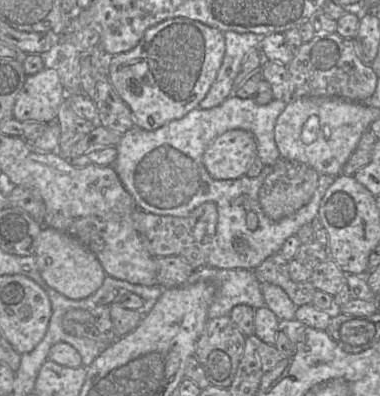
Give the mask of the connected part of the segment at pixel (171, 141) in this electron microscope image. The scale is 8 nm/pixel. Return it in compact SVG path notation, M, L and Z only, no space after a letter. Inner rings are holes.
M231 95L215 107L196 108L155 130L134 127L121 136L116 146L118 154L113 167L137 208L156 215L185 217L205 203L216 203L218 222L214 249L208 257L207 266L194 270L188 281L205 280L215 284L217 292L207 311L209 320L228 315L238 305L254 309L266 307L260 283L252 270L268 257L279 254L289 237L296 236L302 226L317 218L320 201L335 177L321 174L319 186L310 202L295 214L274 221L264 213L258 200L259 189L270 173L270 167L265 167L255 178L243 176L220 180L209 174L203 162L206 148L218 136L235 129L251 133L256 140L258 158L265 166L273 166L280 158L274 129L286 105L284 99L259 105L252 98ZM250 212L258 217L258 226L254 230L247 227Z

